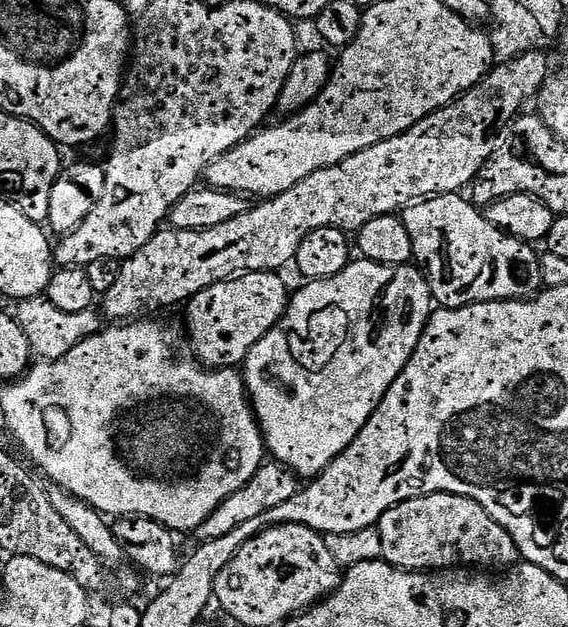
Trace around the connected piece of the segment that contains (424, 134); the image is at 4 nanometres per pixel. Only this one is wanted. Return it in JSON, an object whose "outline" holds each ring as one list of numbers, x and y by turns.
{"outline":[[531,52,503,61,495,65,479,86,474,86,442,110,429,114,408,132,374,144,372,148,353,154,340,164,314,172,312,176,300,180,300,184,288,188,288,192,251,205,240,216,236,216,236,220,228,220,228,224,210,224,200,232,159,229,152,240,144,244,144,248,123,261,116,284,101,295,101,313,106,318,114,318,110,320,115,323,122,324,127,320,141,319,149,315,146,314,149,310,158,310,161,306,189,303,190,299,204,292,204,288,226,282,237,275,251,270,278,272,283,269,281,266,289,267,298,255,300,244,304,244,307,236,320,228,336,226,347,232,357,232,361,226,373,224,376,216,398,214,427,198,465,191,465,186,467,189,473,183,480,168,484,168,486,161,497,152,499,135,523,113,522,105,539,93,547,75,546,58,542,52]]}

